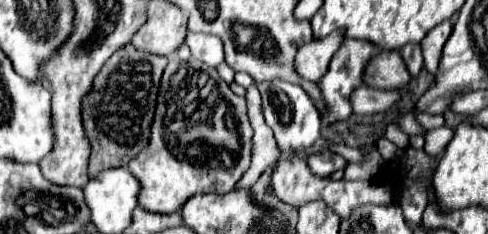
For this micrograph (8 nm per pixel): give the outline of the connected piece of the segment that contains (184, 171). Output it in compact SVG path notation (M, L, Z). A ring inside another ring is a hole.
M171 58L161 80L161 90L157 96L157 114L153 120L153 136L149 140L149 148L145 152L139 152L137 158L129 162L129 170L133 176L141 180L141 200L139 206L143 206L149 212L159 214L171 214L181 212L183 204L197 194L225 194L235 188L235 184L243 178L247 168L251 166L251 146L253 146L253 128L247 118L247 106L245 98L231 92L229 84L225 84L215 68L209 68L197 60L179 60ZM211 80L209 96L201 96L201 90L205 82ZM225 102L231 104L233 116L239 122L239 150L231 150L221 144L211 144L211 140L205 140L205 146L197 146L197 132L189 132L195 122L205 122L213 114L213 106Z

